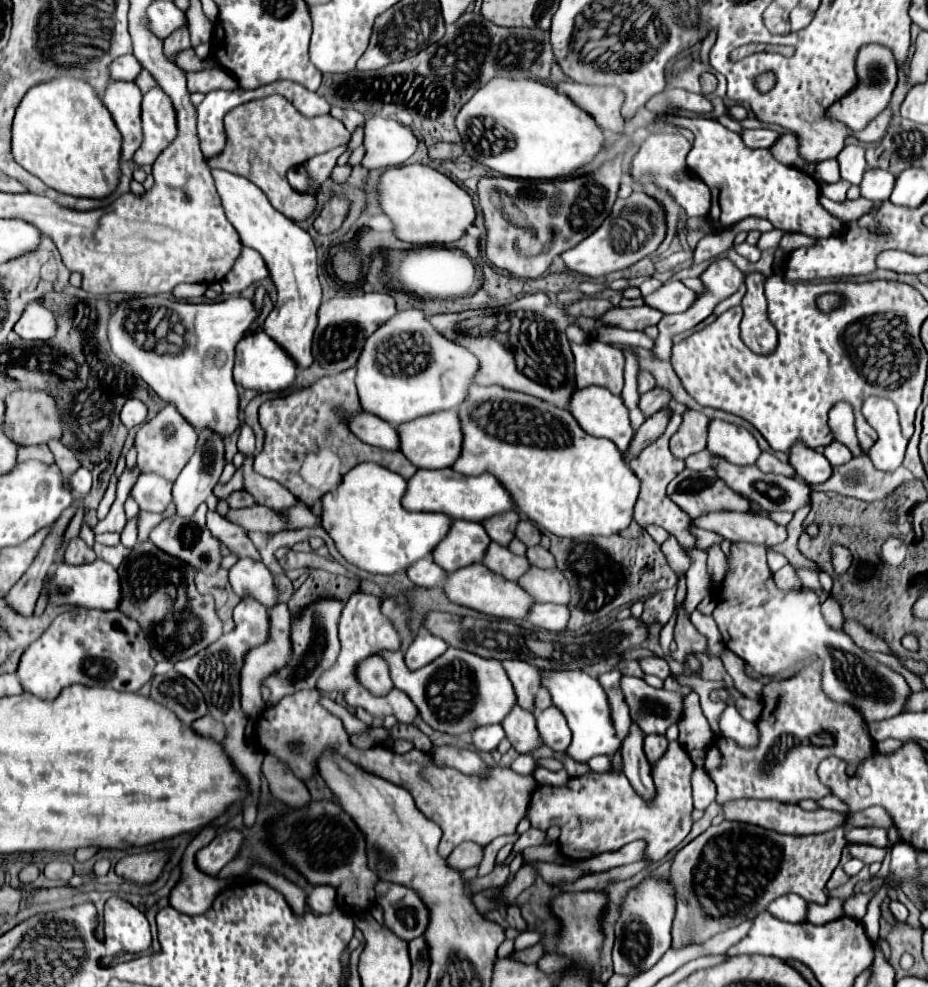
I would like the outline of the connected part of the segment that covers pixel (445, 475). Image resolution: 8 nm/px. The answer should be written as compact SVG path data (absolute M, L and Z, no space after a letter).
M443 468L443 470L417 470L417 474L407 482L403 506L413 512L443 512L453 520L483 522L491 516L515 510L515 500L507 490L503 490L503 484L491 474L463 476L453 468Z

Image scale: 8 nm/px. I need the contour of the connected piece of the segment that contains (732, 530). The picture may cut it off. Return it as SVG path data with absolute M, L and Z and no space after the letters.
M711 512L693 520L695 526L721 534L729 542L751 542L767 548L787 540L787 528L775 524L767 516L751 516L741 512Z

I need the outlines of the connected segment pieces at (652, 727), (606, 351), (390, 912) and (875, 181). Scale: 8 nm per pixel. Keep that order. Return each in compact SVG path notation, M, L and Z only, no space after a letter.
M623 676L625 700L631 708L631 718L645 734L665 734L671 724L683 718L685 694L681 690L653 688L643 678Z
M593 338L583 344L571 342L571 352L575 356L575 378L579 390L595 384L609 388L617 396L621 394L625 358L619 348Z
M381 882L377 884L377 902L383 906L385 926L395 936L409 942L425 934L429 908L413 888Z
M869 168L861 182L861 196L873 202L883 202L891 196L895 176L881 168Z

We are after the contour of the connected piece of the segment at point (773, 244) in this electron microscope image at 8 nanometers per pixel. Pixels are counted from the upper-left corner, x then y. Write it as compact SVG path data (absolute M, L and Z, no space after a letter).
M773 229L769 232L765 232L761 234L761 237L757 243L757 247L763 251L769 248L777 249L779 247L779 242L785 232L779 229Z

